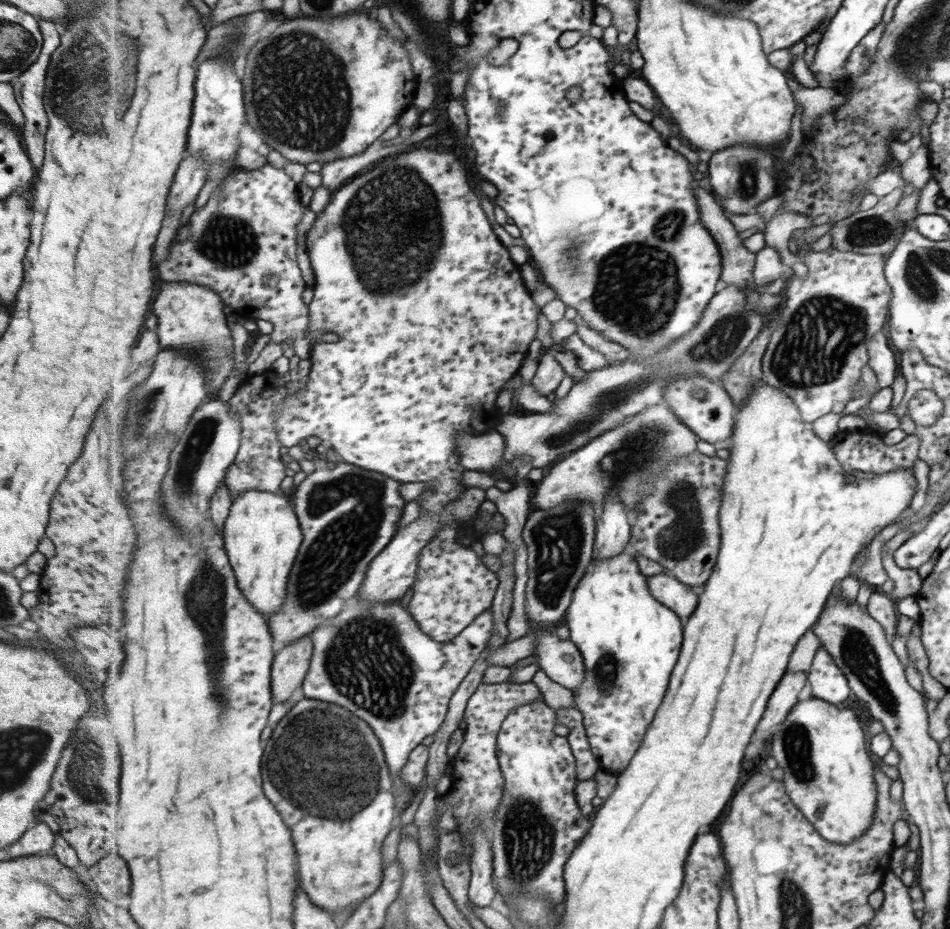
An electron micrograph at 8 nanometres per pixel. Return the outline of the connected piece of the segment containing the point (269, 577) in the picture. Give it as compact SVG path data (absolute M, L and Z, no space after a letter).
M245 491L234 498L223 533L241 591L257 612L270 619L271 615L281 612L287 602L292 568L304 543L304 531L293 501L279 493Z

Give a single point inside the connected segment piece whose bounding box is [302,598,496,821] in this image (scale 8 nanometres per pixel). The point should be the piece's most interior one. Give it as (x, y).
(407, 707)

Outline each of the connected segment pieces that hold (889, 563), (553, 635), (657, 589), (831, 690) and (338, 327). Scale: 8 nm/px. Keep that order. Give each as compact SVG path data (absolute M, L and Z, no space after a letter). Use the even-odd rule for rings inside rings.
M892 554L881 556L881 567L884 568L888 578L893 581L890 596L896 602L902 600L902 598L918 593L922 579L917 575L916 569L902 569L895 566Z
M543 628L534 630L538 636L538 647L533 656L537 656L540 669L545 671L549 678L556 683L562 684L565 688L570 688L575 692L584 683L586 674L584 666L584 657L581 649L569 638L567 640L559 637L554 628Z
M670 573L649 576L648 583L656 600L675 611L681 621L689 621L690 616L698 608L697 594L693 592L691 585L681 582Z
M820 646L813 656L810 668L806 673L806 683L813 697L837 704L849 696L847 677L833 661L827 649Z
M417 148L411 152L403 152L403 154L381 160L377 168L361 176L357 174L347 185L331 195L327 208L317 215L307 239L309 257L311 257L316 278L313 286L314 296L309 302L310 335L321 338L321 334L335 332L341 336L341 340L339 342L316 342L310 358L312 367L306 387L284 398L277 415L277 432L279 432L281 444L284 444L287 450L298 446L301 440L317 436L349 464L380 472L402 483L418 482L420 485L429 487L429 490L426 490L418 499L421 504L421 515L445 511L447 506L451 506L467 491L467 486L461 483L461 476L468 468L460 464L455 436L459 434L459 430L469 432L469 434L485 434L487 430L490 432L501 427L500 422L505 415L497 409L497 396L509 382L519 375L520 368L527 357L526 354L531 348L531 342L537 338L537 330L539 330L537 318L539 318L541 307L534 301L527 286L523 284L523 280L507 280L513 272L519 272L522 266L513 261L507 250L508 247L503 246L497 234L493 232L491 222L487 220L487 214L481 208L483 195L477 194L480 192L474 192L470 183L465 164L453 152L439 152L435 148Z

